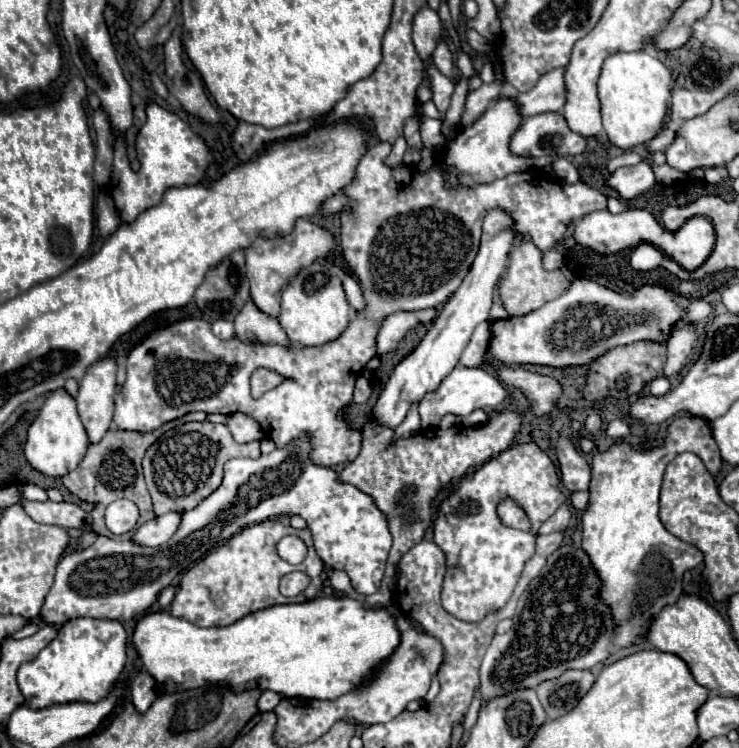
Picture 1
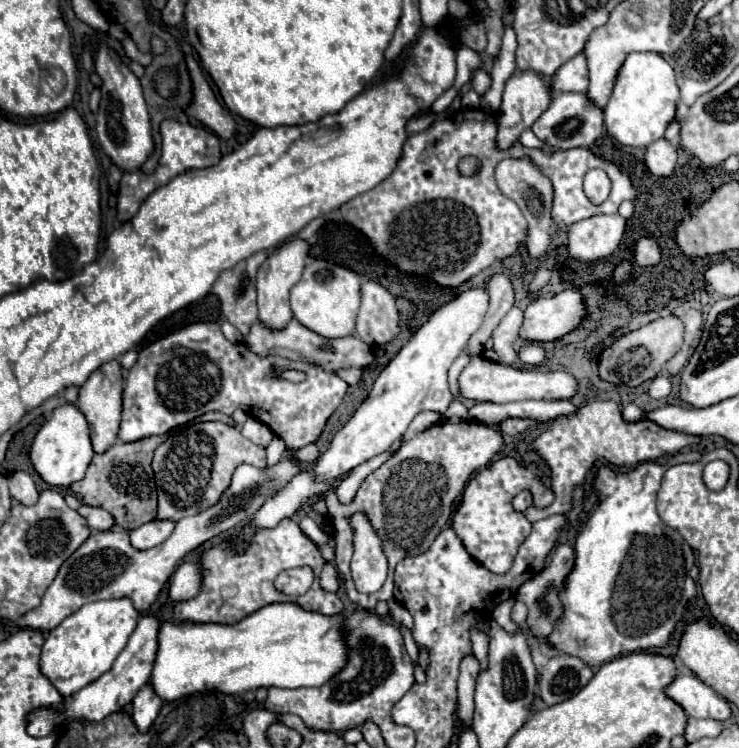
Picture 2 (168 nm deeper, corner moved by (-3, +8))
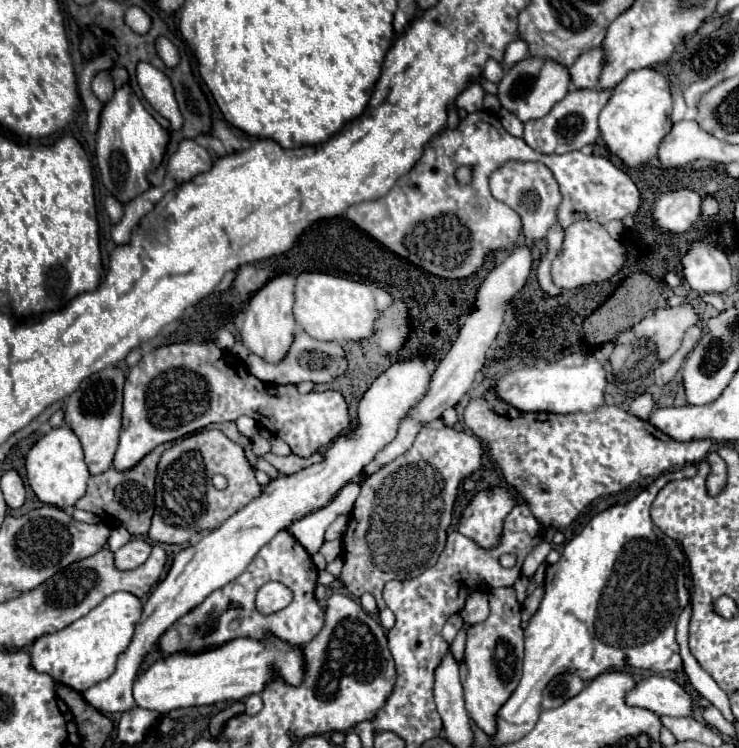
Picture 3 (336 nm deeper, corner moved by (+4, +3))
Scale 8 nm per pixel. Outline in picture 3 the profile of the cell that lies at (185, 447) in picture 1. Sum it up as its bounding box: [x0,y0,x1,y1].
[148,429,262,545]

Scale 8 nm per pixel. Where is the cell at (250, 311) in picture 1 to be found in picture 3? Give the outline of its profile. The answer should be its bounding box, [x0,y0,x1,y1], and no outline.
[246,329,348,383]

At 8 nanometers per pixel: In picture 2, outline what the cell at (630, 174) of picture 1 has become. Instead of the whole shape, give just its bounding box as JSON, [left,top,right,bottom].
[645,138,677,176]

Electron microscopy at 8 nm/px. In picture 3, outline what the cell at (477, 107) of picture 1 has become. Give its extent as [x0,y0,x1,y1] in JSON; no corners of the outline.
[502,41,528,67]

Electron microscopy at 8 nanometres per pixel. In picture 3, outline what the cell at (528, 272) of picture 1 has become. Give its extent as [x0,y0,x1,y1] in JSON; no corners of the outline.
[490,161,562,243]

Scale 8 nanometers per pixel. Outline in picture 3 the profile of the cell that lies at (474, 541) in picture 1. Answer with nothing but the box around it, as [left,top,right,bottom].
[458,487,516,549]

